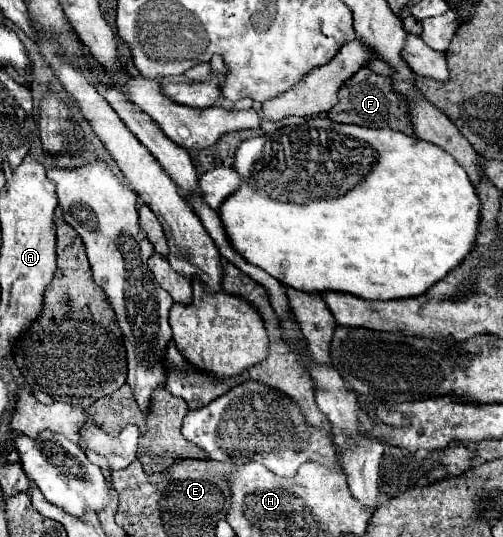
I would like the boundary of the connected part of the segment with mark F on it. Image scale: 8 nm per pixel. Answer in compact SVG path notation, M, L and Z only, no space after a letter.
M361 68L353 78L349 78L341 90L339 90L339 102L335 110L329 112L329 118L339 122L339 124L357 124L357 126L367 126L367 128L383 128L385 124L393 130L413 134L413 126L409 122L409 102L403 98L403 94L391 90L391 78L379 76L369 68Z

